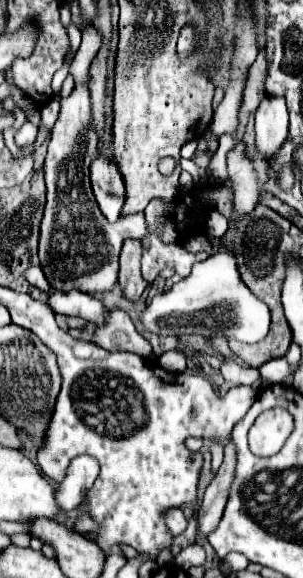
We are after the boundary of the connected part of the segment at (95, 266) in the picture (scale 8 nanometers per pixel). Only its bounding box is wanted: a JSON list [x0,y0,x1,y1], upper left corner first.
[38,80,150,292]

